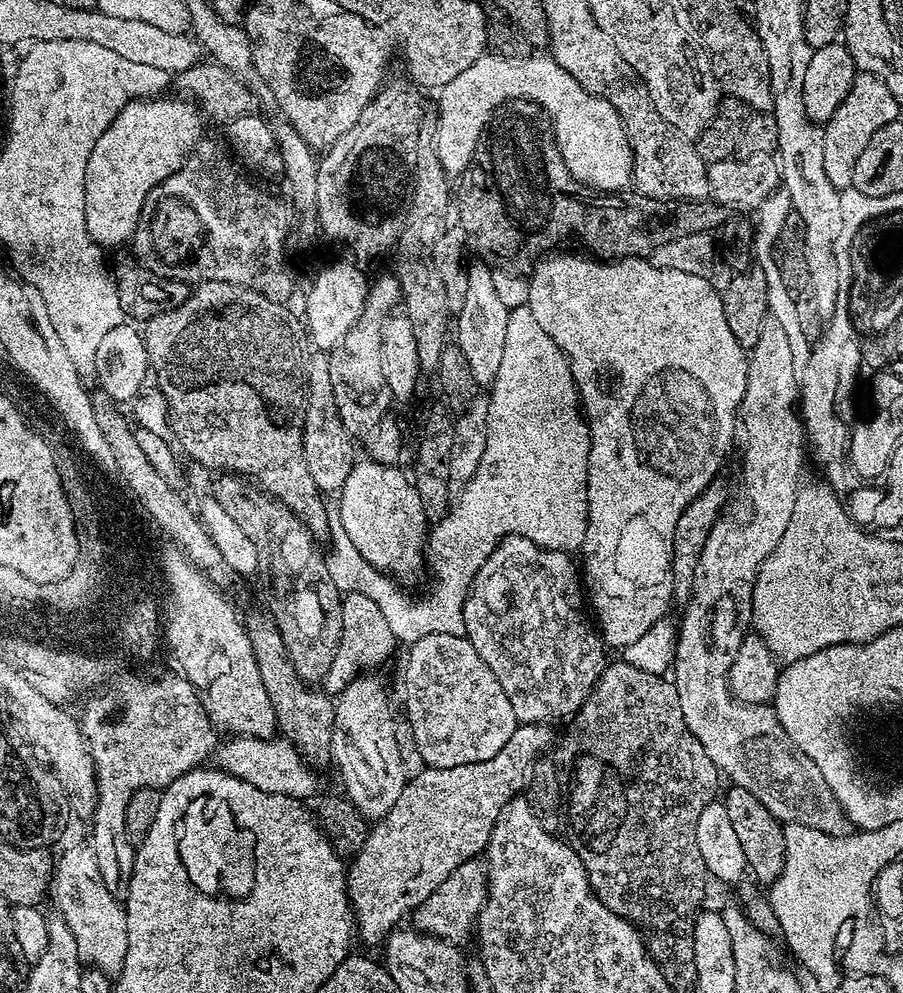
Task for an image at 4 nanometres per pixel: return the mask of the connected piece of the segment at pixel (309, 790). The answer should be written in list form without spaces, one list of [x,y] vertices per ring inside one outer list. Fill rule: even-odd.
[[[238,736],[219,745],[214,753],[215,767],[222,772],[229,772],[234,778],[242,778],[242,782],[250,782],[250,786],[258,786],[258,790],[269,792],[275,796],[290,796],[293,800],[307,801],[307,796],[316,792],[316,776],[313,765],[301,756],[295,745],[283,738],[259,738],[256,736]]]

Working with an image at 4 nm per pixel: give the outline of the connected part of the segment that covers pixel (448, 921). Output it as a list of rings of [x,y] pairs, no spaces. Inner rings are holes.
[[[473,858],[462,862],[458,870],[422,906],[418,906],[416,911],[411,913],[411,927],[415,931],[422,932],[426,936],[436,936],[439,940],[446,940],[449,944],[457,946],[463,945],[463,940],[468,935],[473,935],[480,919],[480,912],[484,909],[484,903],[488,900],[488,869],[485,861],[480,858]]]

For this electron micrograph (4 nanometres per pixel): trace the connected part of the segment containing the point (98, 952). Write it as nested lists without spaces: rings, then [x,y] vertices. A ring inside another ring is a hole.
[[[87,843],[76,844],[65,850],[54,864],[50,896],[56,899],[58,915],[70,926],[74,943],[78,946],[81,965],[102,970],[105,976],[115,977],[126,962],[126,914],[124,904],[106,890],[102,874],[98,870],[98,858],[94,858]]]

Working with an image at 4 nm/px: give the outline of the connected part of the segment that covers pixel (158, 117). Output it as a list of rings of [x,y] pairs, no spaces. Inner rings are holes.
[[[184,98],[164,99],[130,101],[90,150],[90,162],[86,162],[86,230],[105,250],[131,241],[150,190],[177,172],[205,135],[206,120],[195,103]]]

